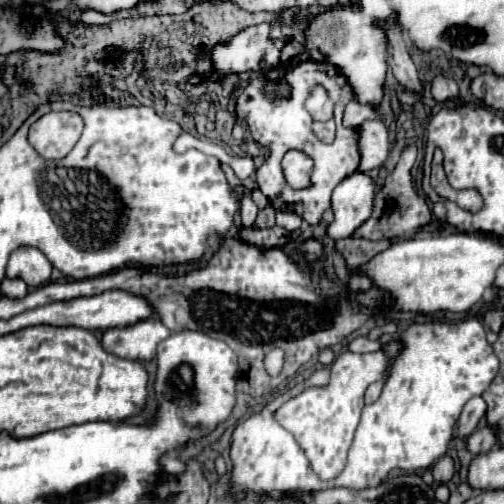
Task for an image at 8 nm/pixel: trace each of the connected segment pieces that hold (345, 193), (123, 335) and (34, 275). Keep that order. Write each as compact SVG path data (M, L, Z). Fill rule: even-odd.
M356 170L352 176L344 178L332 194L334 222L328 226L328 236L334 240L344 240L354 234L354 230L368 220L374 206L376 182L372 176Z
M150 318L126 328L106 330L102 336L102 346L114 356L142 362L152 360L156 356L158 342L168 336L170 330L158 318Z
M18 248L6 266L6 278L22 278L30 288L46 284L50 272L52 264L38 248Z

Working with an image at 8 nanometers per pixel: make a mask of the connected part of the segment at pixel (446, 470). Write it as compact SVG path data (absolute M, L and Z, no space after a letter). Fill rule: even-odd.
M448 454L442 456L442 458L432 466L432 474L434 474L436 484L446 484L446 482L452 480L452 476L454 476L454 460L452 460Z

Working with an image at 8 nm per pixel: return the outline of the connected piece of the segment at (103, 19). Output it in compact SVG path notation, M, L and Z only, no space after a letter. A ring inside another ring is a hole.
M82 10L80 12L80 20L84 24L110 24L118 16L120 16L120 12L112 12L112 14L102 14L96 10Z

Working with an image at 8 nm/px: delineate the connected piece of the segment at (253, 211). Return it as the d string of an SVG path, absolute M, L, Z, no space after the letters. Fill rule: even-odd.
M244 197L240 207L240 218L243 226L249 227L255 223L258 215L258 207L251 197Z

